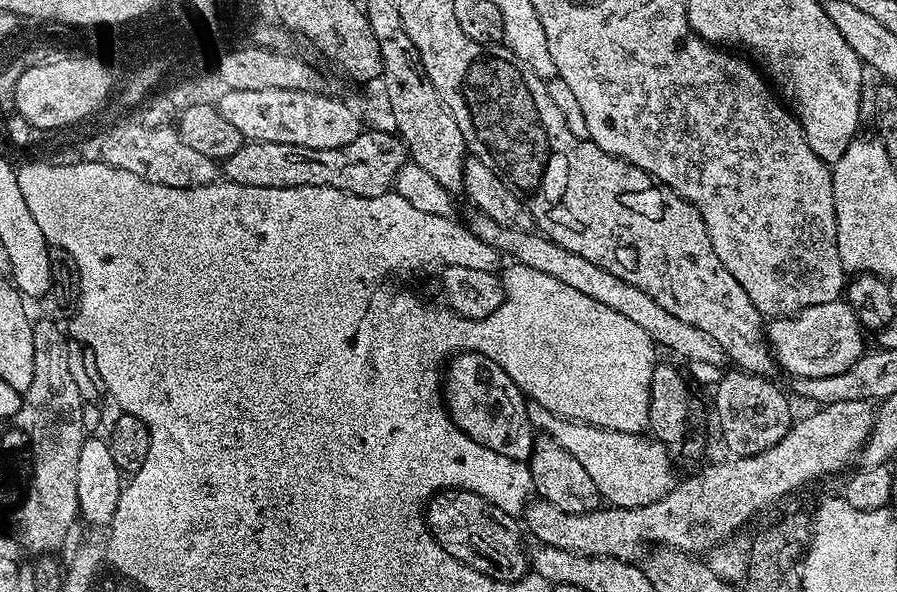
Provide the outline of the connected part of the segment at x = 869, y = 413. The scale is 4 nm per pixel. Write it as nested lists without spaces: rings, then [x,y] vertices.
[[[867,400],[858,402],[834,402],[817,407],[816,412],[795,421],[790,431],[784,435],[782,442],[762,450],[762,454],[738,456],[720,460],[709,468],[701,470],[697,476],[688,481],[677,483],[676,487],[662,498],[645,504],[643,508],[618,508],[601,506],[586,514],[566,514],[550,502],[539,498],[533,499],[522,513],[527,531],[543,546],[554,546],[560,550],[570,550],[583,556],[605,556],[615,560],[636,562],[649,551],[648,544],[676,548],[679,552],[704,554],[721,542],[727,541],[731,532],[736,532],[755,512],[768,508],[779,496],[788,496],[795,488],[816,480],[819,476],[832,476],[840,472],[851,460],[857,459],[858,453],[872,433],[876,421],[873,405]]]

